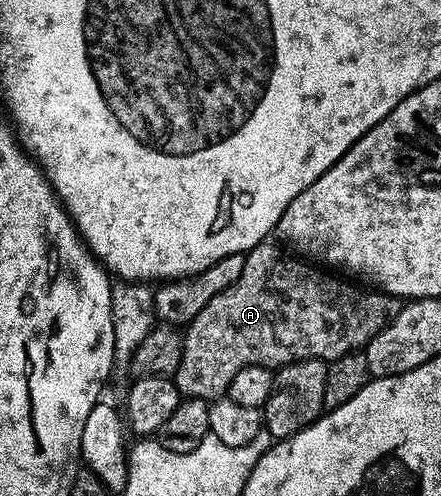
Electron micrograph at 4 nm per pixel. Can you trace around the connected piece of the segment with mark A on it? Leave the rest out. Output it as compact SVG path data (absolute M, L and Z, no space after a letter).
M263 242L245 253L246 261L240 278L236 278L228 290L220 290L220 294L216 294L216 298L212 298L212 302L208 302L208 306L204 306L204 310L200 310L200 314L185 325L180 366L176 366L172 377L184 398L210 402L221 397L229 389L232 378L236 378L244 366L262 364L265 368L277 370L292 362L329 362L349 352L365 349L366 343L376 338L383 326L396 318L399 297L387 296L381 290L365 292L346 280L337 280L321 272L318 269L321 267L291 254L285 247L270 243Z

